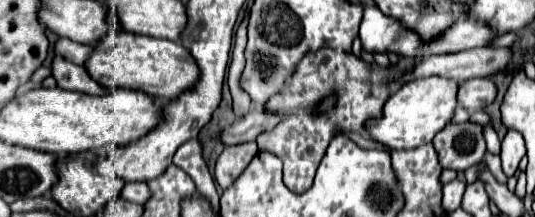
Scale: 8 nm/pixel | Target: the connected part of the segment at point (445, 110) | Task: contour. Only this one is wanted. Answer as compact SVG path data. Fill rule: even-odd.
M422 77L404 83L384 105L384 117L380 121L370 121L366 131L376 141L388 145L390 149L412 149L426 145L434 139L434 135L446 127L452 117L454 109L458 107L458 87L460 79L446 79L446 77Z

